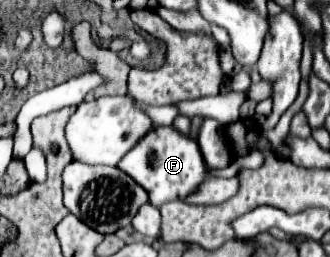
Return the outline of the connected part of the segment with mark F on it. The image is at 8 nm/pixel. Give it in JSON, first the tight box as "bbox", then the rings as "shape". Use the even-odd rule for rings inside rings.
{"bbox":[117,125,207,207],"shape":[[[161,125],[147,131],[147,135],[143,135],[137,145],[117,163],[117,167],[147,191],[149,201],[155,207],[179,197],[187,197],[207,177],[207,167],[197,143],[173,127]]]}

